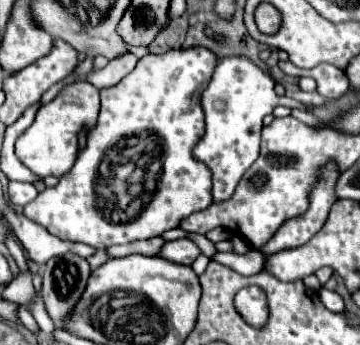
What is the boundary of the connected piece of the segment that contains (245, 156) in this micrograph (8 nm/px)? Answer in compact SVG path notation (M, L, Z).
M227 57L219 61L219 65L215 67L215 73L207 89L201 95L201 109L205 113L205 133L193 147L195 159L205 163L211 171L213 203L229 199L243 173L259 157L263 117L267 113L273 113L273 109L279 105L301 110L309 109L308 105L295 99L279 97L273 91L273 85L275 81L247 57Z

